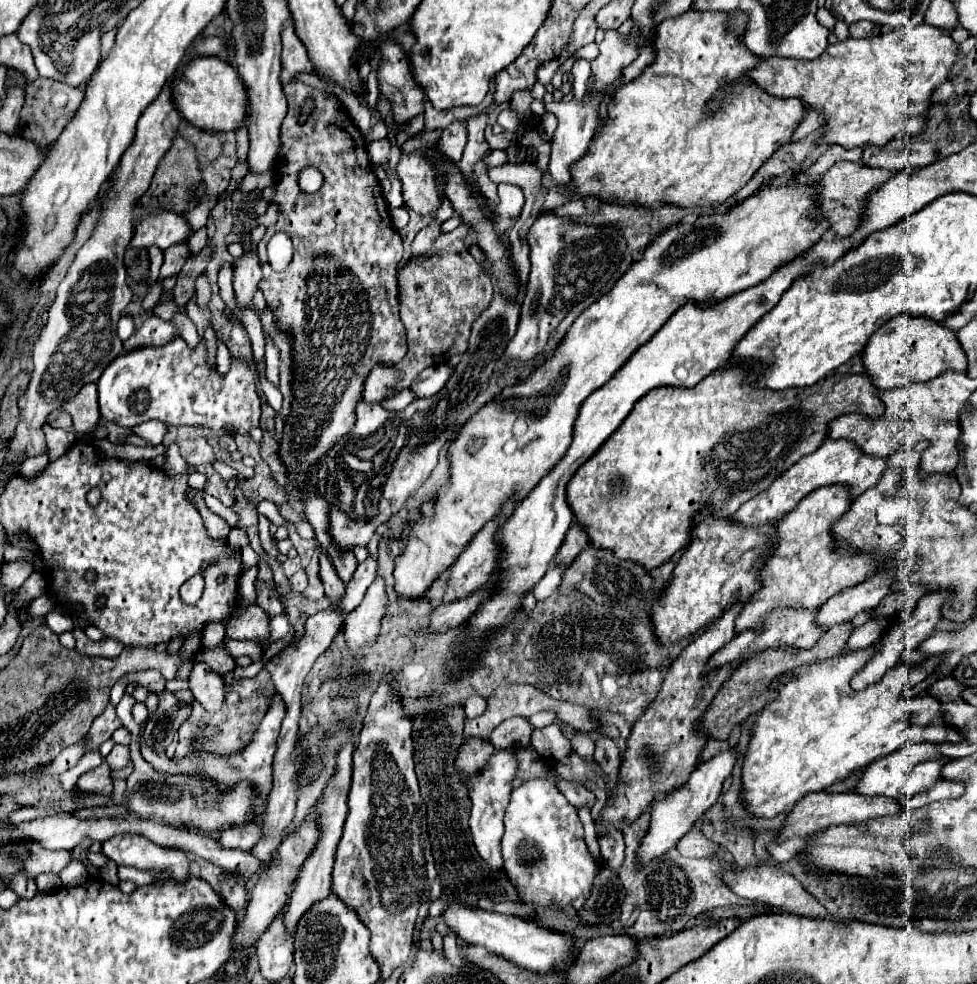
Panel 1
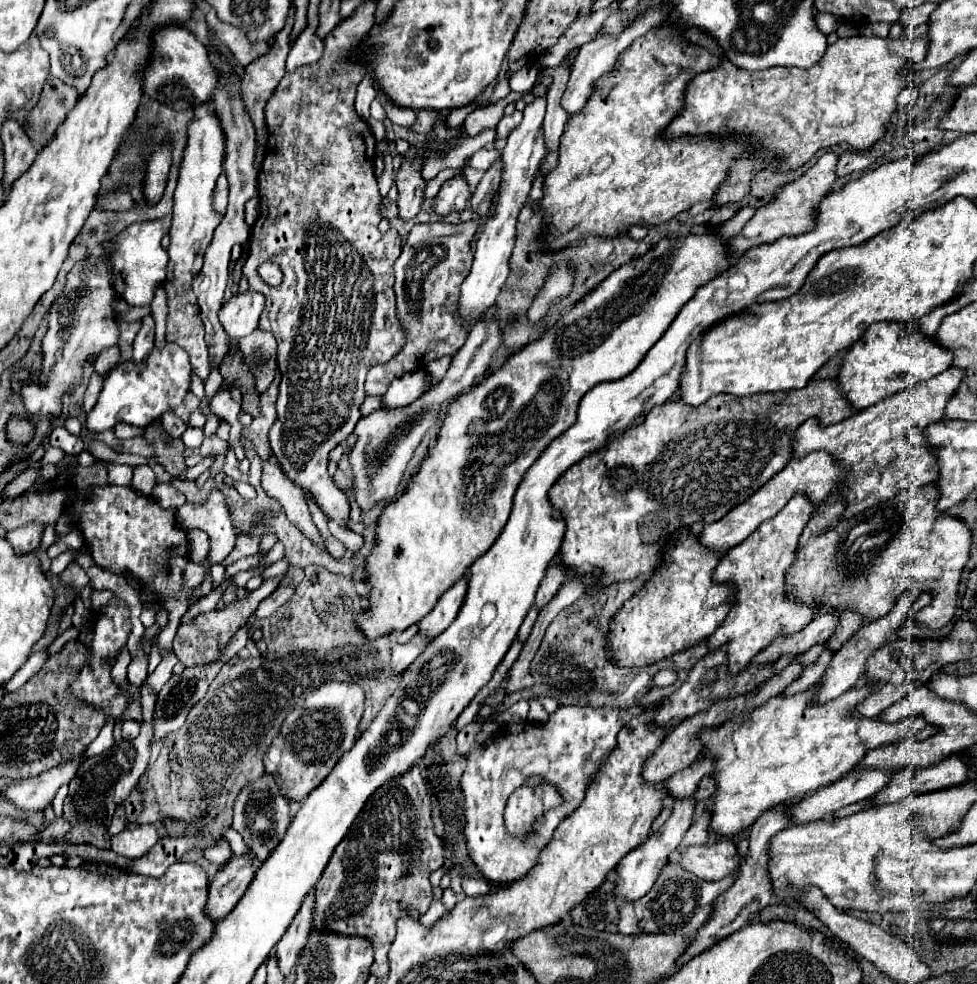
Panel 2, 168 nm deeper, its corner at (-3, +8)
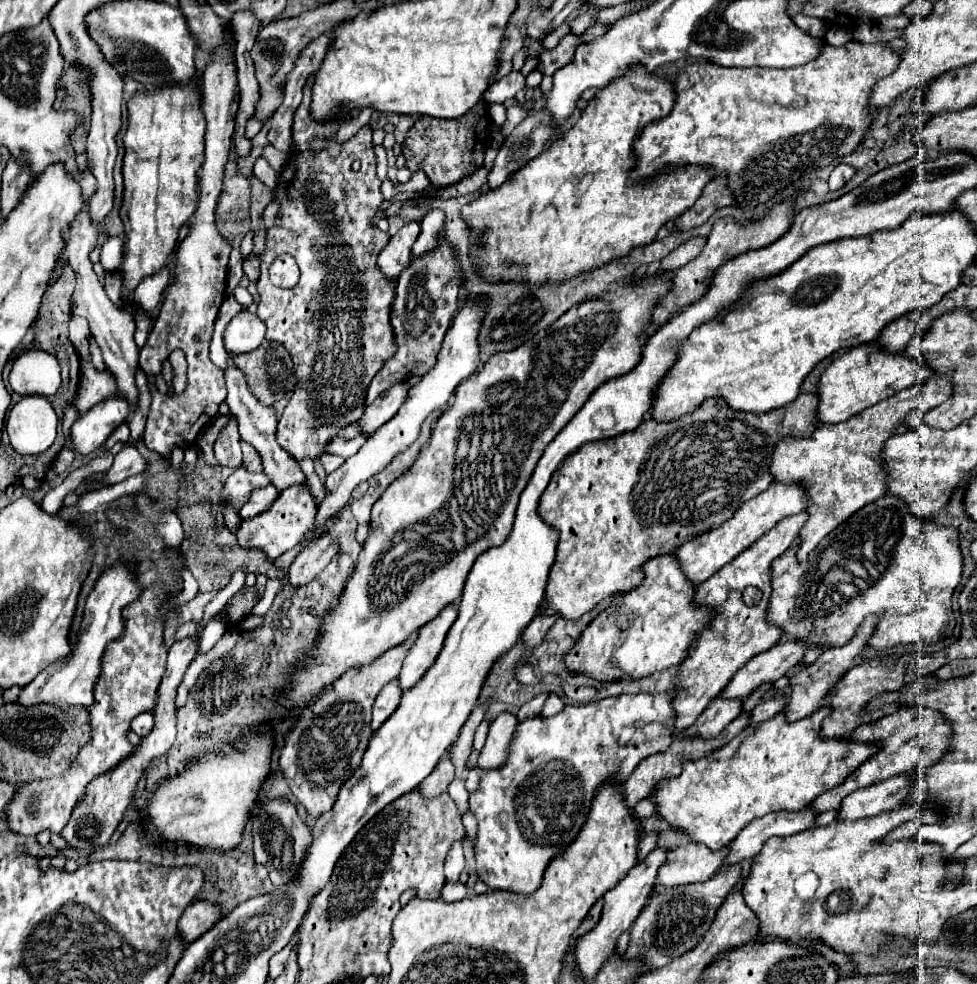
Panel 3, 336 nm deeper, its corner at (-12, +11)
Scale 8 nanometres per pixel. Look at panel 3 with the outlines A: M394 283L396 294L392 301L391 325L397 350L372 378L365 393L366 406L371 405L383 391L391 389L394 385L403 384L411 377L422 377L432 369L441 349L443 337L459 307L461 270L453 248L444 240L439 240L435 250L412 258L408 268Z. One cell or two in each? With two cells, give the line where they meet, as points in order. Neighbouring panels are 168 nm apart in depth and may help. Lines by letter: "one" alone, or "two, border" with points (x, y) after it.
A: one

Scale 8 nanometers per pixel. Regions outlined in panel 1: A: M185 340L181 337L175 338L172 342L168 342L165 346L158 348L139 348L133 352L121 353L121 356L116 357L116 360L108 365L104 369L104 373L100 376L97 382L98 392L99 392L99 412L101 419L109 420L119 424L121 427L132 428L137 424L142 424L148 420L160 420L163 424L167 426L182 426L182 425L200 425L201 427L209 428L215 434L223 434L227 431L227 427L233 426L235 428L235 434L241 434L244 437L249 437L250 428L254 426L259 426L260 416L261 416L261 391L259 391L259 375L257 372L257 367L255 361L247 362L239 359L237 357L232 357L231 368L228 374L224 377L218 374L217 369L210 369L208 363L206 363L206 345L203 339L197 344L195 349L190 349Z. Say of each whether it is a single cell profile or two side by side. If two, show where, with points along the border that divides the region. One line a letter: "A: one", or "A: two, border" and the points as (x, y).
A: one

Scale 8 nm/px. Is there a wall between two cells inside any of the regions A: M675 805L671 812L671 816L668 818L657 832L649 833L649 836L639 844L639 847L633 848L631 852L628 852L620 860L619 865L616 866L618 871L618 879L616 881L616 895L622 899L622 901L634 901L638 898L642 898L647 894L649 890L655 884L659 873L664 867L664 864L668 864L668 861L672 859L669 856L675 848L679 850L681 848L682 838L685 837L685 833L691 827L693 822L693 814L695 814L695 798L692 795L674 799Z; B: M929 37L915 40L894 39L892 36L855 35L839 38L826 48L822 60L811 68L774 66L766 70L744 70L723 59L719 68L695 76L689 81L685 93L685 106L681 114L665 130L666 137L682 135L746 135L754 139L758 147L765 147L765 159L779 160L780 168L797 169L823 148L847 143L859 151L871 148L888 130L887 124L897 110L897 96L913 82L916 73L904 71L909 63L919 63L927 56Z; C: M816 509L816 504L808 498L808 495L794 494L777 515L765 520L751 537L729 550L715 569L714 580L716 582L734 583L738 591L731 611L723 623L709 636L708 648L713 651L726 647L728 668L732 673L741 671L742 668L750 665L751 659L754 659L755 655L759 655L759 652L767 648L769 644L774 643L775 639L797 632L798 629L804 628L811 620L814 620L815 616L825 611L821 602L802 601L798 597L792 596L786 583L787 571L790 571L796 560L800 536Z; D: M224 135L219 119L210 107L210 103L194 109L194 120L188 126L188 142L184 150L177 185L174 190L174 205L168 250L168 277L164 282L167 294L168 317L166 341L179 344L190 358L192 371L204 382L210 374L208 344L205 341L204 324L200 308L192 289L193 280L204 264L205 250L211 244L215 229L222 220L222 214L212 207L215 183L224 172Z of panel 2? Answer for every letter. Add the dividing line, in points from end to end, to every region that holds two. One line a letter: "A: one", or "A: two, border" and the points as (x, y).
A: one
B: one
C: one
D: one

